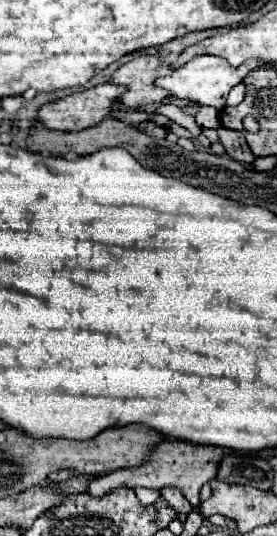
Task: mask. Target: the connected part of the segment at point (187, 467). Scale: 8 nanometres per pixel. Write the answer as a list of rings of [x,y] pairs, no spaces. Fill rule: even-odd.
[[[166,440],[166,442],[160,442],[158,446],[154,446],[154,450],[146,462],[132,466],[132,468],[120,468],[110,474],[94,476],[88,482],[86,492],[92,498],[102,498],[102,496],[114,492],[116,488],[124,488],[124,486],[126,488],[146,486],[146,488],[156,488],[156,490],[162,490],[166,486],[174,486],[174,488],[182,490],[182,494],[188,498],[192,508],[198,508],[200,488],[216,476],[216,466],[218,466],[220,458],[230,452],[232,450],[222,450],[222,448],[214,448],[214,446],[196,446],[196,444],[188,444],[188,442],[180,442],[180,440],[172,440],[172,442]]]

